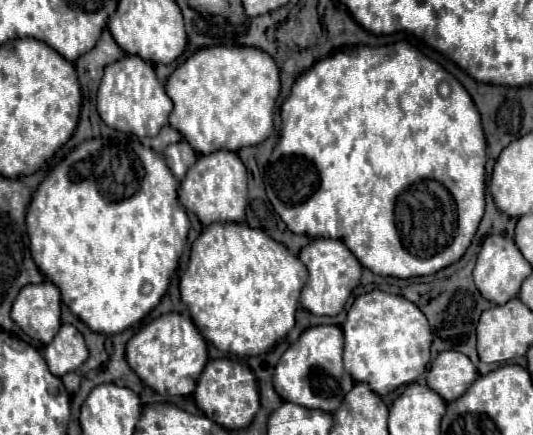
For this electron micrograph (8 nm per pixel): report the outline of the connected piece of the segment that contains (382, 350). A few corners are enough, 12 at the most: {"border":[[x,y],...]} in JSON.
{"border":[[358,295],[344,367],[378,395],[416,381],[432,331],[406,297]]}

